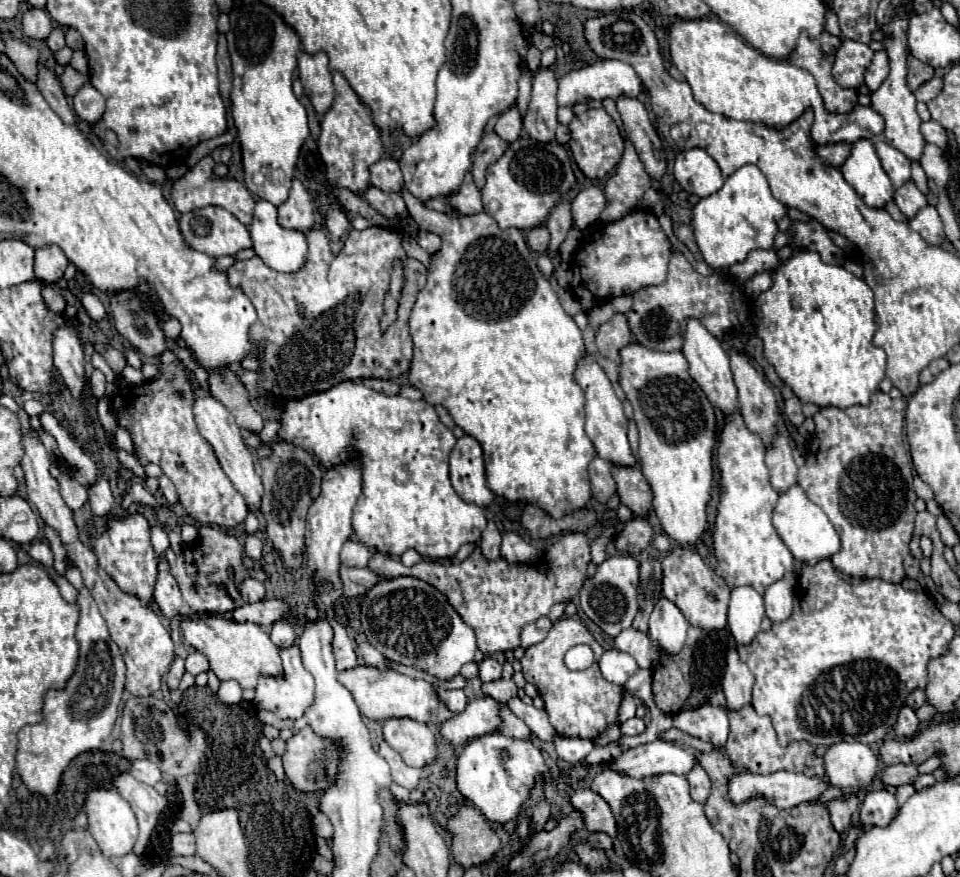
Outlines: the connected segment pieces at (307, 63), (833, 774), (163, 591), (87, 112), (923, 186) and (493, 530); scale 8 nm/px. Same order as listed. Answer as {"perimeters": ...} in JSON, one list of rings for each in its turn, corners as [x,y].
{"perimeters":[[[[303,53],[299,57],[299,79],[315,111],[319,115],[325,115],[325,111],[333,105],[333,97],[335,97],[327,55],[325,53],[317,53],[317,55]]],[[[837,743],[825,753],[825,769],[831,785],[845,791],[867,787],[879,773],[879,759],[863,743]]],[[[165,561],[159,565],[159,577],[155,585],[155,603],[159,605],[159,611],[163,617],[179,617],[183,609],[183,597],[181,591],[177,589],[177,581],[169,571],[169,565]]],[[[85,83],[75,95],[75,113],[91,125],[97,123],[105,113],[105,97],[91,83]]],[[[915,163],[915,167],[913,167],[913,183],[923,191],[923,193],[927,193],[929,191],[929,187],[927,187],[927,175],[925,175],[925,171],[921,169],[921,165],[919,163]]],[[[489,521],[487,529],[483,531],[481,535],[481,541],[479,541],[479,547],[481,547],[481,553],[485,559],[493,561],[493,559],[499,559],[499,547],[501,547],[501,531],[497,529],[497,525],[493,521]]]]}

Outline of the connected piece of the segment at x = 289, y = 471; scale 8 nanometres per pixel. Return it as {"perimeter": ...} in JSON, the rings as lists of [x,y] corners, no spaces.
{"perimeter":[[[277,443],[273,447],[273,455],[265,459],[257,459],[255,463],[257,475],[263,479],[263,505],[261,513],[267,523],[267,535],[273,545],[281,551],[287,567],[299,567],[303,563],[303,535],[305,535],[305,513],[309,505],[319,495],[323,469],[319,463],[301,447],[289,443]]]}

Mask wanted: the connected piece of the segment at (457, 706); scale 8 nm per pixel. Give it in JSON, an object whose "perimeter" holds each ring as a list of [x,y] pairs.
{"perimeter":[[[437,689],[439,697],[445,701],[445,705],[453,711],[453,713],[461,713],[461,709],[465,709],[467,705],[467,697],[461,689],[457,691],[445,691],[445,689]]]}

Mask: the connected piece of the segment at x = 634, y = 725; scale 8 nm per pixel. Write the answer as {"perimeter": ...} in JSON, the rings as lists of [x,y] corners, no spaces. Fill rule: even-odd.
{"perimeter":[[[633,717],[621,725],[621,733],[627,733],[627,735],[639,735],[643,731],[645,731],[645,719],[639,719],[639,717]]]}

